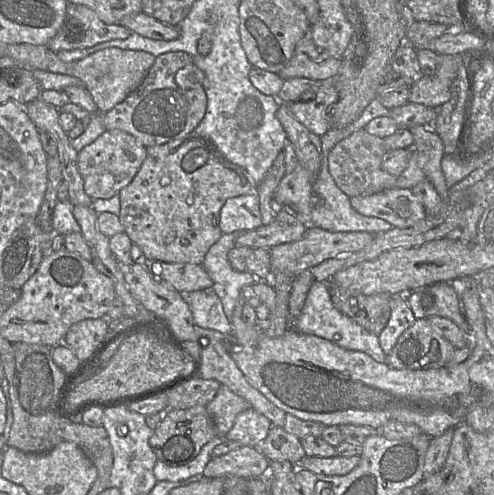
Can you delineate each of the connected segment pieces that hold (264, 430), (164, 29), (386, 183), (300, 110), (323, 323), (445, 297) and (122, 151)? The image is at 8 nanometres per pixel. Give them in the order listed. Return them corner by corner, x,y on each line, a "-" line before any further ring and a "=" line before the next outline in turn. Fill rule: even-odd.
249,408
238,414
225,438
238,441
244,446
260,448
272,426
266,416
254,408
=
143,11
125,17
120,24
131,32
153,40
171,41
180,35
178,27
166,25
=
357,130
338,142
329,152
328,169
337,187
348,197
369,196
394,188
397,178
382,168
382,158
387,150
383,138
=
335,79
319,81
321,86
314,99
287,104
302,125
321,137
331,128
331,107
338,100
338,90
=
329,281
315,282
311,285
302,312
294,322
294,329
327,339
348,350
364,352
379,363
386,362
387,354
380,346
379,335
367,331
334,306
329,292
=
438,282
406,293
416,319
441,316
452,320
465,334
469,324
463,314
457,284
=
107,130
94,142
78,152
78,169
85,193
94,199
109,199
128,186
147,156
147,148
131,134
122,130

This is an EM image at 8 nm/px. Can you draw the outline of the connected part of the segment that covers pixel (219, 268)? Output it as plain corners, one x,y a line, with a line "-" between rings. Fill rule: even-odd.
222,233
222,236
218,240
218,242
216,242
214,245
210,247
208,253
205,256
205,260
203,262
203,266
206,272
208,273
208,275
213,281
213,286
211,290
215,294
217,294
217,296
220,298
222,305
223,305
225,315
227,316
230,322
231,322
235,307
239,303
239,297
240,297
240,294
243,288
250,288
255,282
262,281
262,280
257,280
255,275
253,275
249,271
239,272
239,271
234,270
231,267
229,260
228,260
228,253
230,250
232,250
235,247
235,241
236,241
238,234
239,233
230,233
230,234

